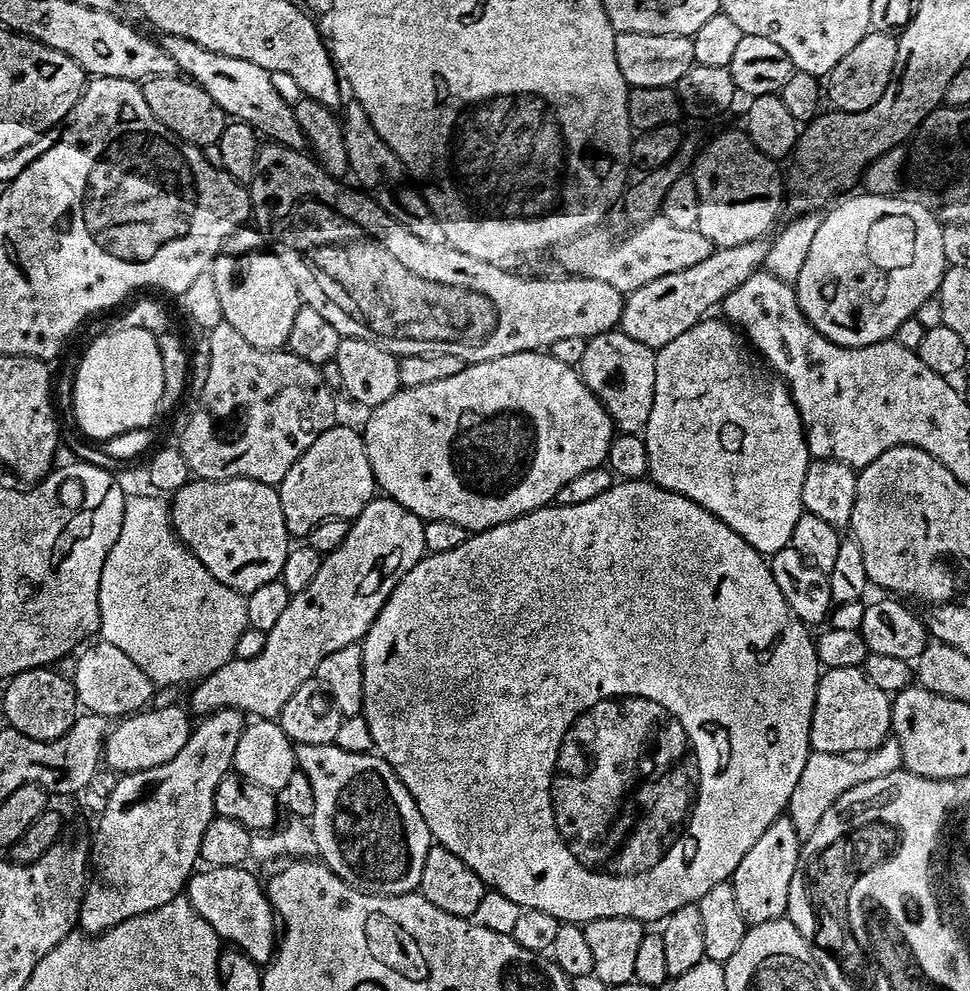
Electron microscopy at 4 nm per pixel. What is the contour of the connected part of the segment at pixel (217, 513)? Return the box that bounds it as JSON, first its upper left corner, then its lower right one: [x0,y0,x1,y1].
[170,478,290,594]

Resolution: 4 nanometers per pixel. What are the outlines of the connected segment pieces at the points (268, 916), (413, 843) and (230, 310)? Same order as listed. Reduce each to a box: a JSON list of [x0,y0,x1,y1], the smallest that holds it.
[[186,867,278,966],[296,744,434,896],[210,227,302,350]]

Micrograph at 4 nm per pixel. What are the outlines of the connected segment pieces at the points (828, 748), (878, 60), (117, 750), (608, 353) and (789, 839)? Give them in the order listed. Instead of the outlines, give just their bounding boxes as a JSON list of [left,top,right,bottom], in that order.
[[810,667,892,754],[826,30,898,112],[103,702,194,774],[578,330,656,433],[730,814,802,925]]

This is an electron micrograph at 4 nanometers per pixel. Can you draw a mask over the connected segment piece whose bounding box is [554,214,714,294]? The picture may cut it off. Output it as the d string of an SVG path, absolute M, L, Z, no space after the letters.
M663 214L650 218L650 222L645 224L635 225L629 236L613 244L608 241L607 234L600 231L583 232L567 240L555 249L554 255L567 275L598 278L598 282L610 282L614 290L625 294L638 290L638 286L646 286L646 282L654 282L654 278L662 278L662 274L675 274L710 258L714 247L710 238L696 227L682 230L678 226L670 226Z

